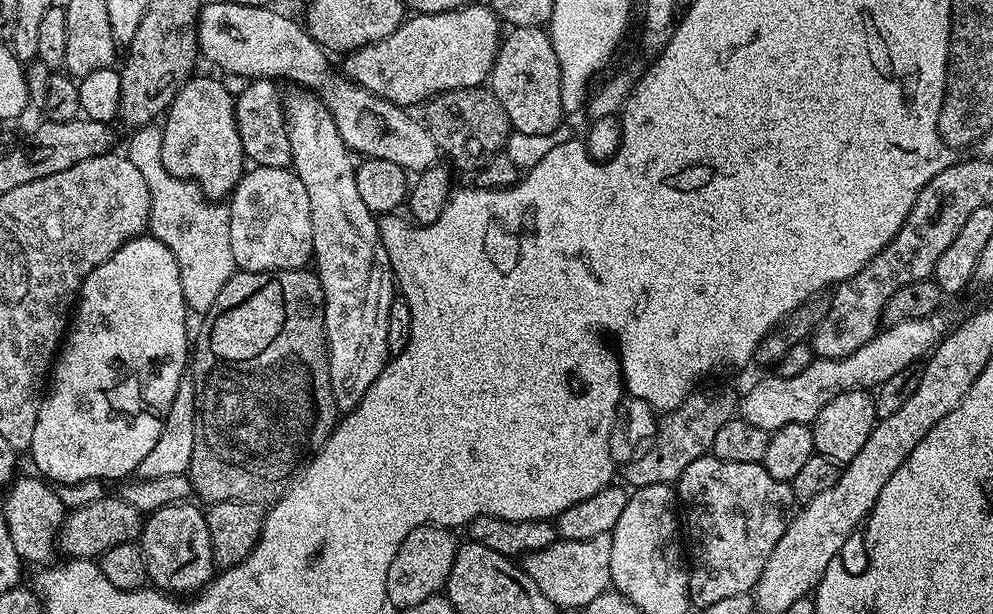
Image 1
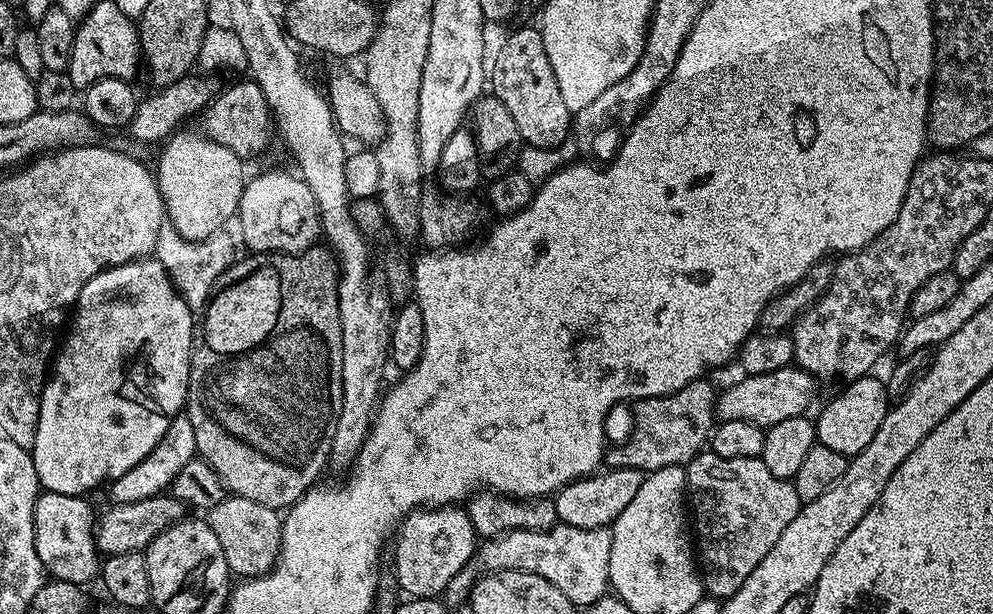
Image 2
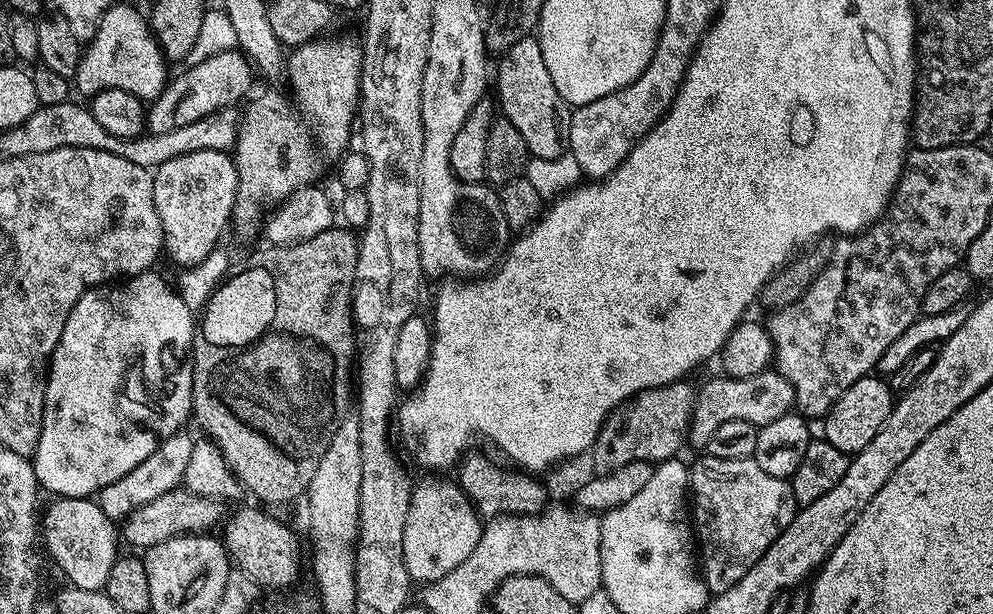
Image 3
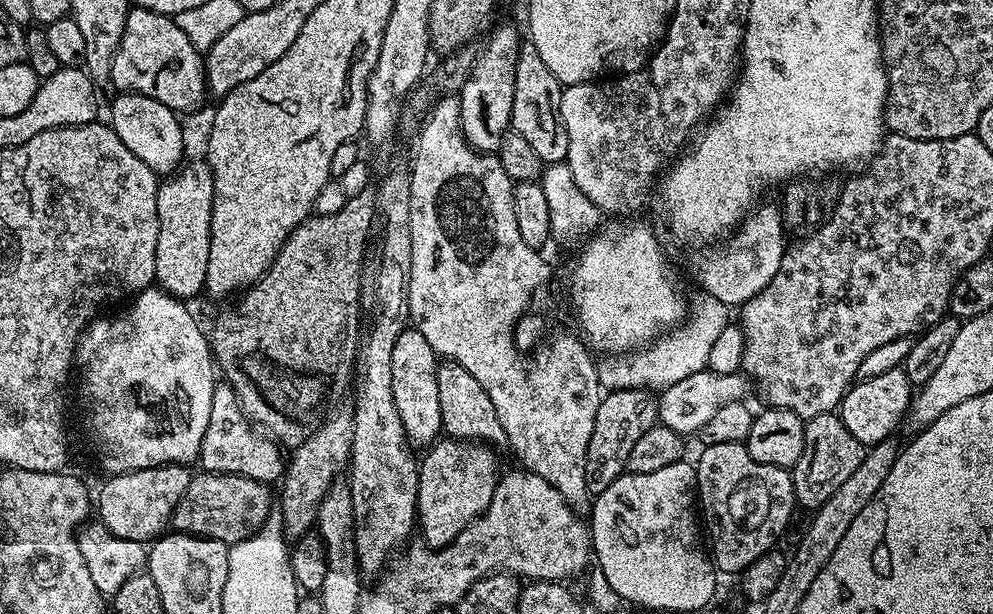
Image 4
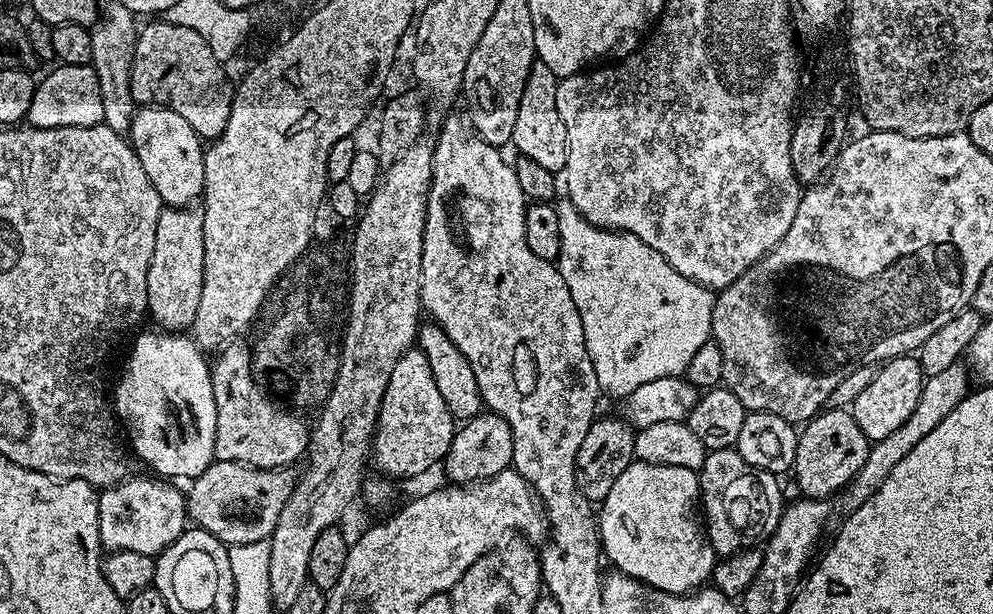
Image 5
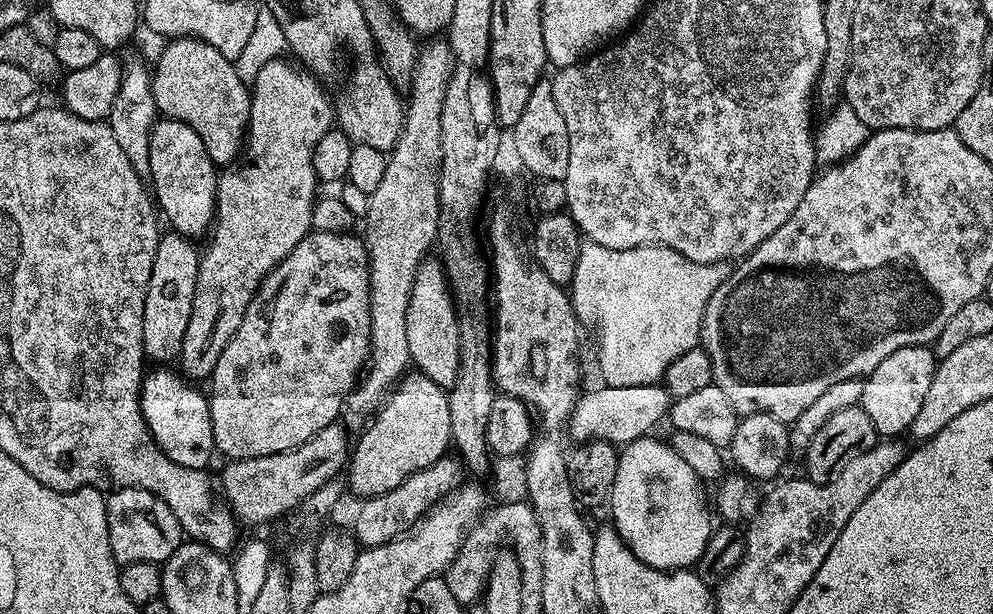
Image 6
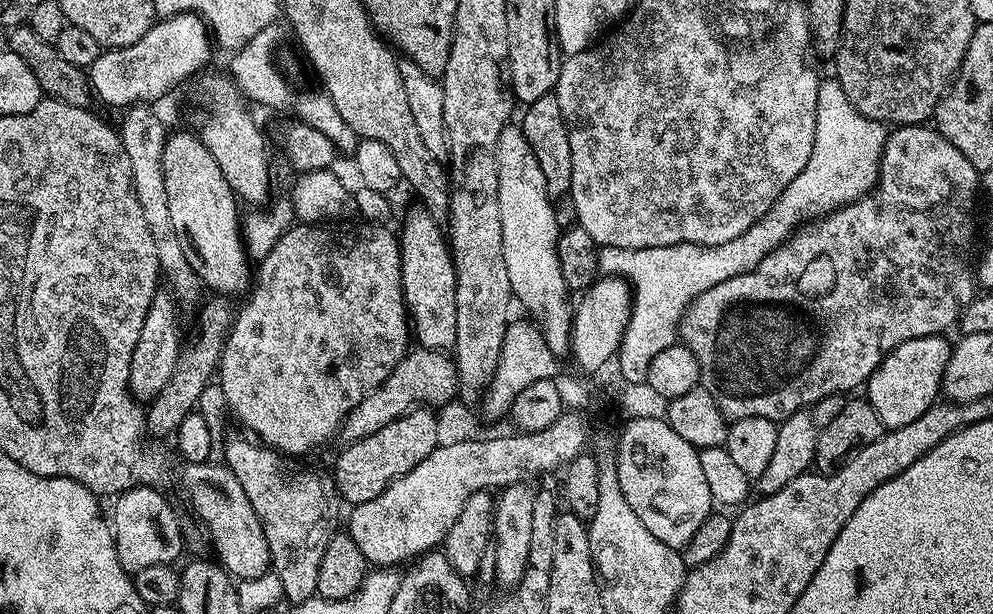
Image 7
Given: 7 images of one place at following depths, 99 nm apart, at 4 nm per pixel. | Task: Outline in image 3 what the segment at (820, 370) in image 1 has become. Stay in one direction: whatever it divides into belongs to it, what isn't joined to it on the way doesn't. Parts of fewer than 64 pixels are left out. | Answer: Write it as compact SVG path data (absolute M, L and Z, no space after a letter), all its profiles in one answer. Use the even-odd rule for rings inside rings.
M765 370L750 378L717 374L695 393L686 427L687 443L690 442L694 447L703 449L710 442L710 438L714 438L714 430L718 430L722 422L734 422L734 418L742 418L757 426L769 424L774 422L774 418L789 415L795 403L796 395L788 379L775 370Z

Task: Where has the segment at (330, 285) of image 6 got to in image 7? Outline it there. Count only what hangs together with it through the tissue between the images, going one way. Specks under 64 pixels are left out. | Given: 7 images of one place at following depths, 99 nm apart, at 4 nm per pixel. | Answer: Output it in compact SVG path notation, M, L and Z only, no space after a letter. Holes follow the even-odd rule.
M303 222L293 223L274 242L274 250L266 254L263 260L259 261L257 270L254 272L254 283L247 293L248 301L244 304L241 312L235 313L231 328L224 342L224 349L220 352L220 363L218 365L218 380L220 376L220 392L228 403L228 408L240 419L240 424L245 428L245 433L251 434L259 443L283 454L285 457L300 456L311 448L327 442L331 436L335 437L340 431L350 410L362 402L398 366L398 362L409 351L410 345L410 321L408 310L404 306L404 291L400 281L400 241L395 235L384 229L385 225L380 222L360 222L357 228L349 232L335 232L332 226L317 226Z

